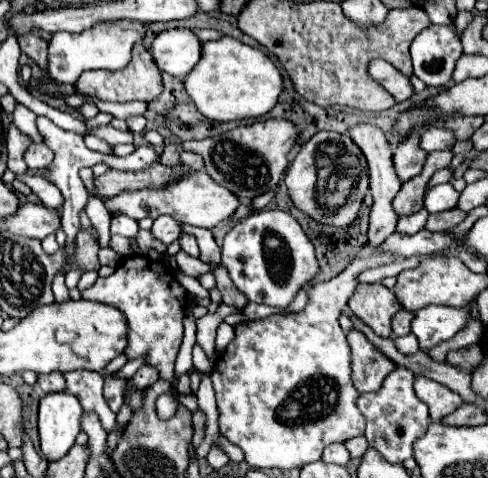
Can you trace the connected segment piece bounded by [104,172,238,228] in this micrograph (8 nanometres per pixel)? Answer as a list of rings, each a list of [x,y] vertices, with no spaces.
[[[190,172],[188,176],[180,178],[178,182],[166,186],[164,190],[160,190],[160,194],[152,194],[152,190],[138,190],[138,192],[124,192],[116,198],[104,200],[106,208],[110,212],[120,210],[122,214],[134,218],[134,220],[142,220],[142,218],[152,218],[156,220],[162,214],[174,216],[180,222],[192,224],[192,226],[200,226],[200,228],[214,228],[220,222],[228,220],[236,208],[238,208],[238,198],[224,186],[216,184],[206,172]]]

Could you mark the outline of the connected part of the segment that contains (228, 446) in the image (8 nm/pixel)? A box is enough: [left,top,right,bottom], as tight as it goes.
[215,436,244,462]

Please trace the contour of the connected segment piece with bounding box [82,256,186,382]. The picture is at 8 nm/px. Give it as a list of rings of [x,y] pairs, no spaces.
[[[128,256],[116,268],[114,274],[94,282],[94,286],[82,290],[82,298],[96,300],[116,306],[128,318],[128,348],[126,356],[130,360],[138,356],[148,356],[148,364],[156,366],[160,378],[174,382],[174,362],[184,336],[184,306],[186,290],[174,278],[174,270],[162,260],[150,260],[146,256]]]

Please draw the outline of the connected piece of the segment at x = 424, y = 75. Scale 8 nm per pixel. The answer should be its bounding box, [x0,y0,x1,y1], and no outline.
[410,24,462,88]

